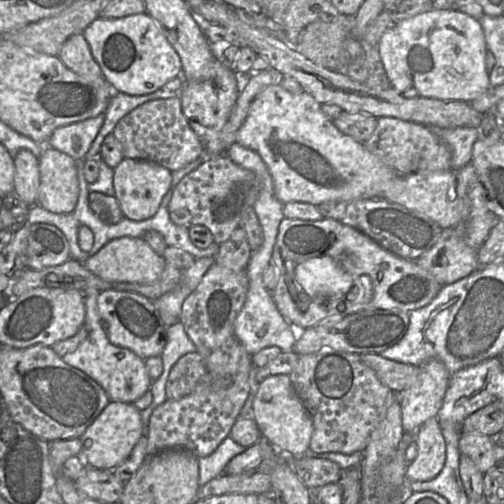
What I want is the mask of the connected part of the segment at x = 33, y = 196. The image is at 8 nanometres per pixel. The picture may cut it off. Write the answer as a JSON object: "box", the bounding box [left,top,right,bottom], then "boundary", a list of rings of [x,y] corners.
{"box":[13,150,40,206],"boundary":[[[20,150],[13,158],[15,165],[14,192],[33,206],[37,203],[40,185],[39,160],[29,150]]]}

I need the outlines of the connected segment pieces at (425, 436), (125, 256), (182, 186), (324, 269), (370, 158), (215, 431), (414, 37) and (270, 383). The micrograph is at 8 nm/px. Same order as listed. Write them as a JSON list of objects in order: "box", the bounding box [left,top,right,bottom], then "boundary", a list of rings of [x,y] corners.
[{"box":[406,417,446,482],"boundary":[[[435,417],[428,419],[416,432],[414,443],[417,455],[406,468],[410,481],[425,482],[435,478],[442,470],[446,458],[446,444]]]},{"box":[83,237,166,284],"boundary":[[[120,237],[110,241],[96,254],[88,257],[83,265],[111,284],[124,282],[150,284],[161,276],[166,263],[165,258],[156,253],[143,238]]]},{"box":[168,154,261,245],"boundary":[[[226,154],[208,156],[174,188],[168,204],[169,216],[179,226],[207,227],[214,243],[221,245],[239,226],[243,213],[253,207],[261,188],[261,181],[254,172],[237,165]]]},{"box":[294,256,352,297],"boundary":[[[328,256],[304,260],[295,266],[294,278],[309,295],[345,297],[352,277]]]},{"box":[236,85,397,206],"boundary":[[[269,85],[255,97],[250,105],[245,121],[237,133],[236,142],[254,150],[262,158],[272,177],[275,195],[282,204],[288,202],[306,202],[318,206],[321,203],[333,200],[349,201],[355,199],[382,198],[384,190],[388,187],[388,183],[397,176],[397,173],[392,168],[386,166],[378,157],[368,151],[363,143],[357,142],[352,137],[340,132],[333,124],[333,121],[322,112],[321,104],[311,94],[305,91],[291,93],[281,85]]]},{"box":[146,263,252,458],"boundary":[[[214,263],[197,288],[185,299],[180,322],[197,347],[196,352],[204,359],[210,373],[210,383],[199,384],[192,393],[179,400],[166,399],[153,410],[146,436],[148,438],[147,455],[170,449],[183,449],[193,453],[198,458],[205,457],[214,452],[220,443],[230,436],[231,429],[251,392],[249,383],[252,369],[251,355],[248,354],[234,333],[234,321],[245,303],[248,286],[246,268],[234,271]]]},{"box":[378,9,491,103],"boundary":[[[458,9],[432,10],[392,25],[378,50],[391,87],[402,94],[470,103],[491,87],[483,27],[478,19]]]},{"box":[251,375,313,457],"boundary":[[[270,375],[259,383],[252,403],[251,417],[255,420],[262,437],[283,454],[295,457],[309,452],[313,420],[296,394],[289,375]]]}]

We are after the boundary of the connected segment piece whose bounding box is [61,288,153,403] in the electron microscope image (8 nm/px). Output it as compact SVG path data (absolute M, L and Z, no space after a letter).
M94 288L83 291L85 302L84 326L87 330L87 336L74 351L66 353L61 358L66 364L81 370L95 380L104 389L111 401L134 403L150 389L153 380L148 374L145 360L131 350L116 346L109 341L98 312L97 298L100 292Z

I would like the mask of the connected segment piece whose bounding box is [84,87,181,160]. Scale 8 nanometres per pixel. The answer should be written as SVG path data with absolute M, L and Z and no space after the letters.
M164 87L153 93L145 95L128 95L122 92L113 92L105 112L104 124L85 155L84 160L93 158L97 160L104 139L109 134L113 133L113 130L119 120L121 120L129 112L148 101L180 97L180 93L181 90L171 91L165 89Z

